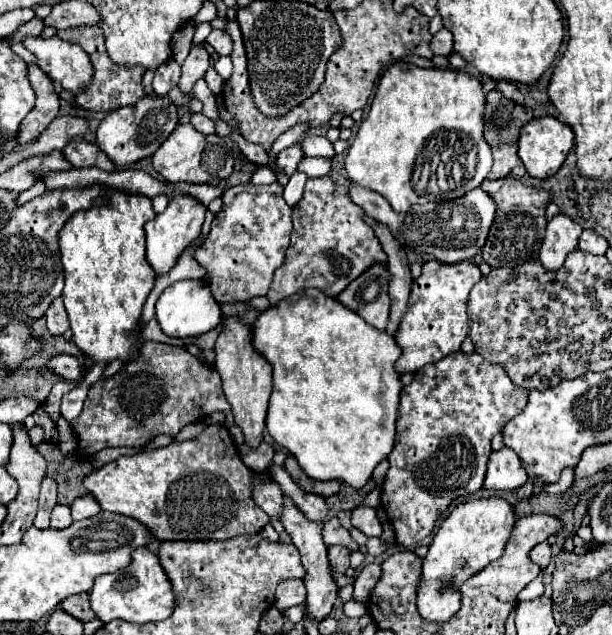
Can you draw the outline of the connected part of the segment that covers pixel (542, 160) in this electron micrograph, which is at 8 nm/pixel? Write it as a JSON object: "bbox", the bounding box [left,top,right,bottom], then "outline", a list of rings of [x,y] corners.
{"bbox":[519,116,573,178],"outline":[[[555,116],[533,118],[521,128],[519,158],[533,178],[553,176],[573,148],[573,130]]]}

